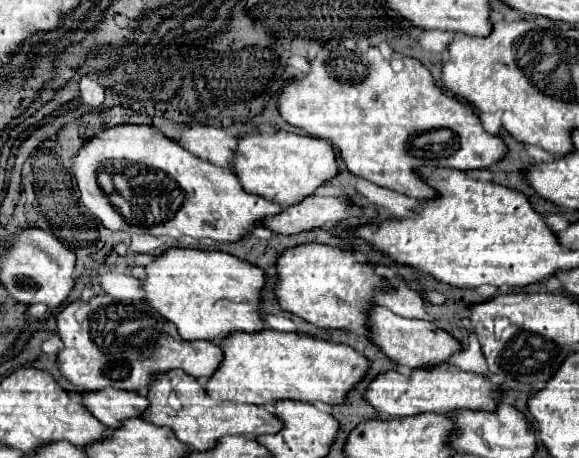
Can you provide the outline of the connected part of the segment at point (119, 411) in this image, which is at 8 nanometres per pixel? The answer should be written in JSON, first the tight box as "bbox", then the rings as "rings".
{"bbox":[82,389,150,429],"rings":[[[118,389],[82,393],[82,401],[86,409],[110,429],[118,429],[126,419],[142,417],[142,413],[150,405],[146,395]]]}

